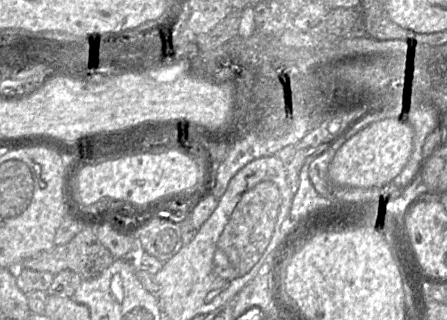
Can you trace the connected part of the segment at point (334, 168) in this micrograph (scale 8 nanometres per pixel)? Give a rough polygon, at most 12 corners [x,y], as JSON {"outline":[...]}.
{"outline":[[404,120],[349,138],[328,166],[339,186],[379,187],[412,154]]}

